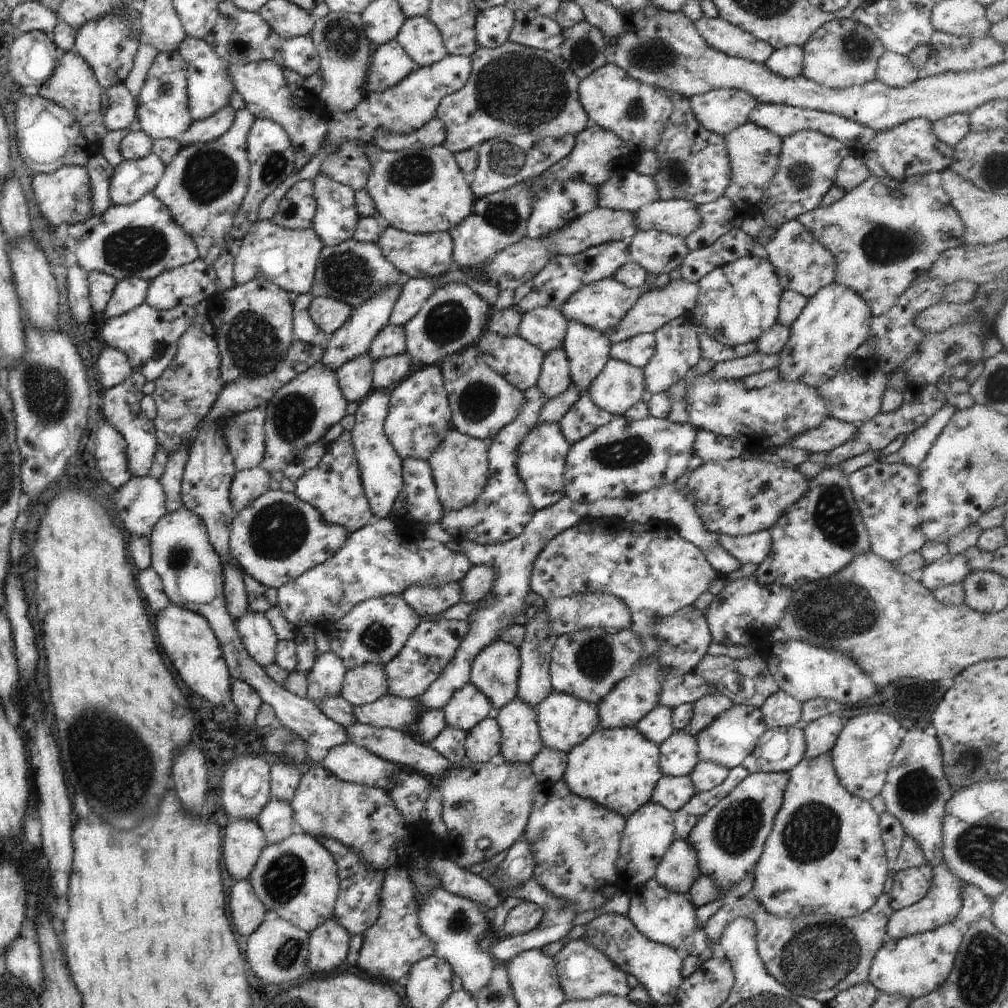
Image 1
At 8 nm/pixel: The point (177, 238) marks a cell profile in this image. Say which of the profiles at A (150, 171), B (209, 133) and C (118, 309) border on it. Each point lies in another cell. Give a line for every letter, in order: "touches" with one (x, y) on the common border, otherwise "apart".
A: touches (131, 202)
B: apart
C: touches (134, 277)

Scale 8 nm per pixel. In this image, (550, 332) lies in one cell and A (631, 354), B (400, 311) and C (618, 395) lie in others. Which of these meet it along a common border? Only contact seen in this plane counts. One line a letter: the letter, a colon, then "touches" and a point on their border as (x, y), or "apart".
A: apart
B: apart
C: apart

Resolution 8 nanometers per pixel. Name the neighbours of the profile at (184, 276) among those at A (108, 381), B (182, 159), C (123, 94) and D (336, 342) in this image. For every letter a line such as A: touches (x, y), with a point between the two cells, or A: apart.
A: apart
B: touches (204, 262)
C: apart
D: apart

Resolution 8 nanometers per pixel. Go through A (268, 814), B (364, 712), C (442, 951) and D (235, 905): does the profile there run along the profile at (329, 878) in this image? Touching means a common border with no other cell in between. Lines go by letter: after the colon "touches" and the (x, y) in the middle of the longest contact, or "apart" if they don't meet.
A: touches (282, 839)
B: apart
C: apart
D: touches (257, 897)

